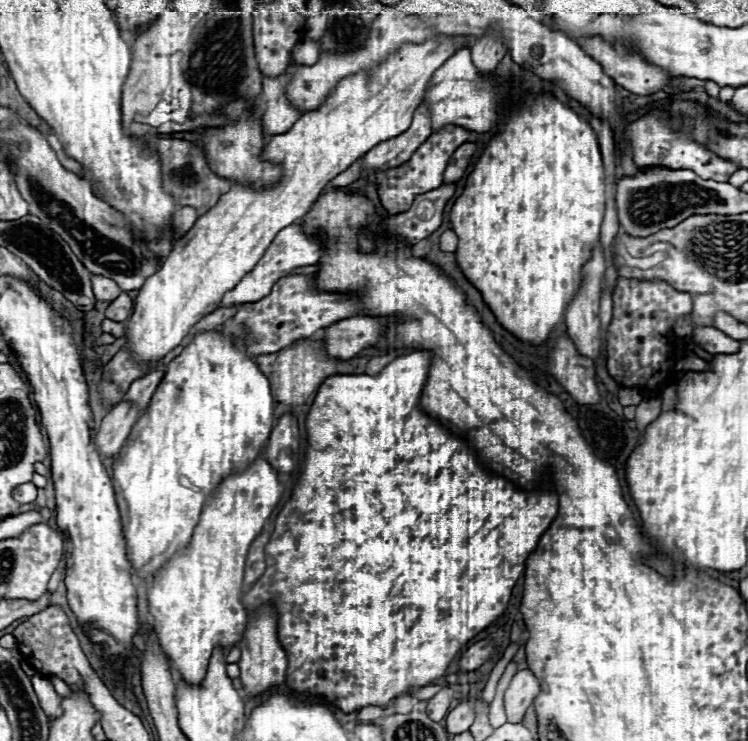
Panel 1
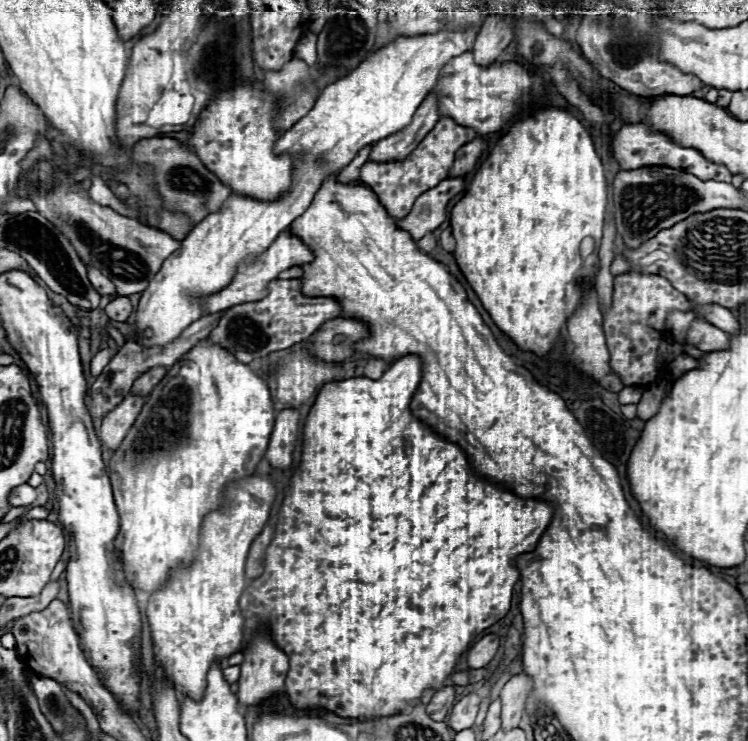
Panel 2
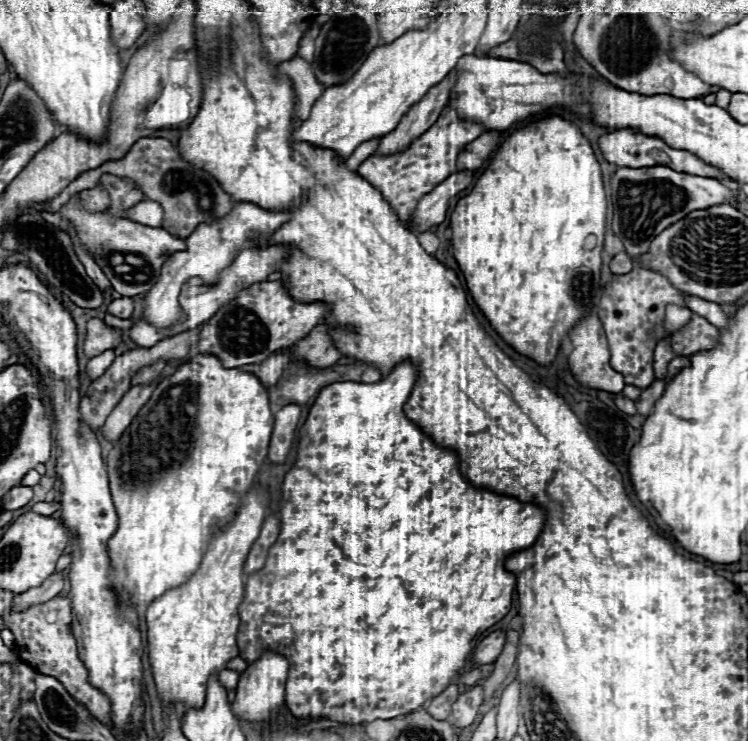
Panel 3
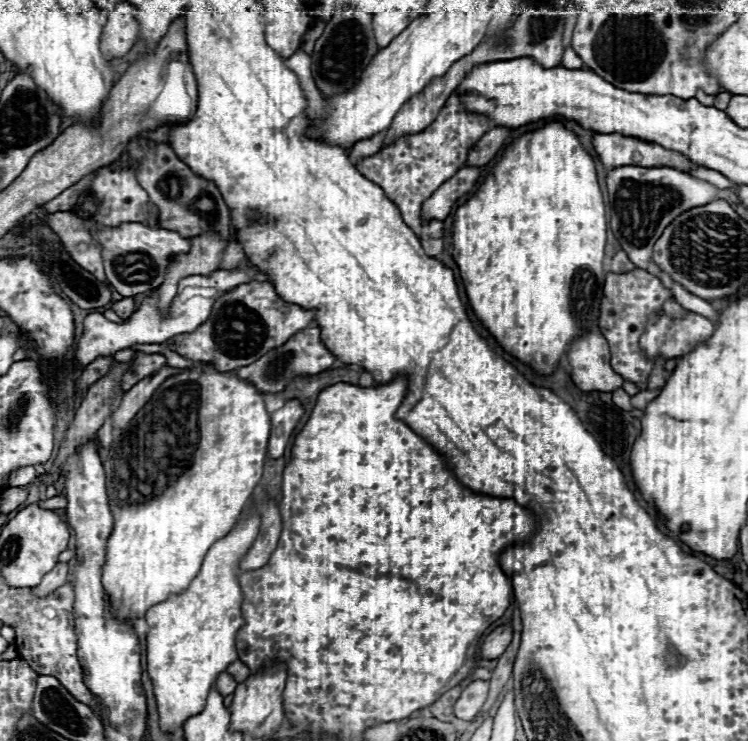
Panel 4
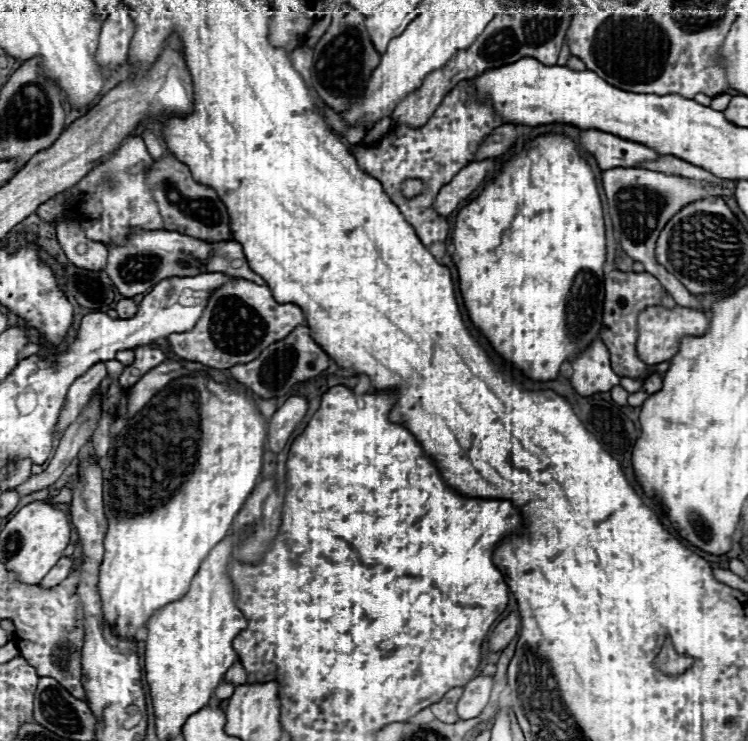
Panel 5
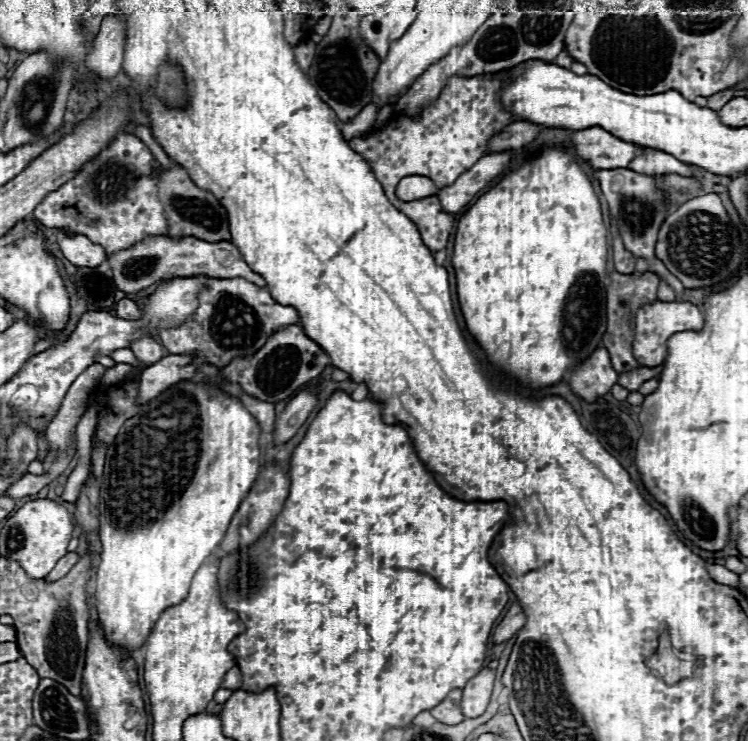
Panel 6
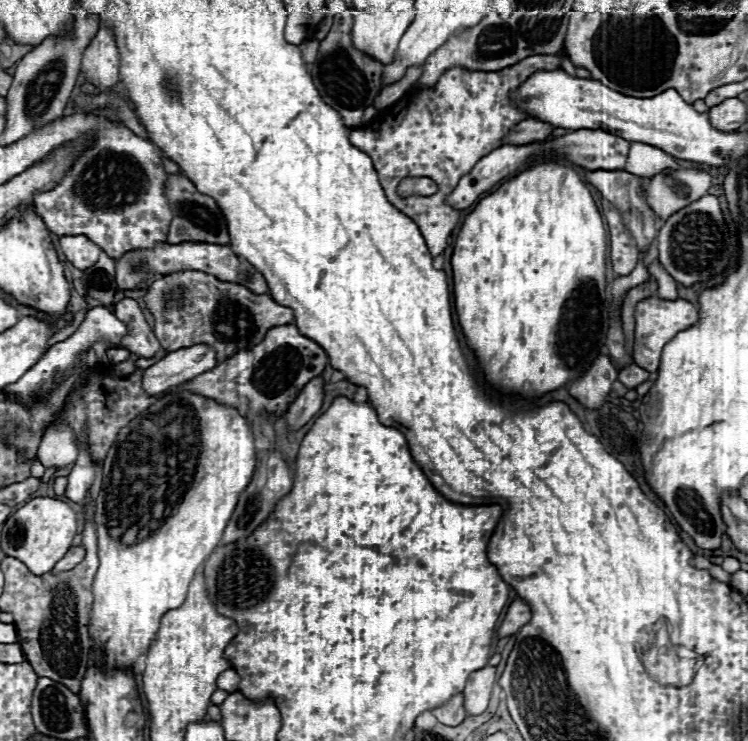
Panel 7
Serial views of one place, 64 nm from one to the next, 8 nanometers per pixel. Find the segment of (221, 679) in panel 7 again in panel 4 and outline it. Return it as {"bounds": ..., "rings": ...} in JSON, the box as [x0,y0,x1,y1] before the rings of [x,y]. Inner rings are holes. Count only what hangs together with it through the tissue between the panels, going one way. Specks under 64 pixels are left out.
{"bounds":[228,660,250,682],"rings":[[[236,660],[236,662],[232,662],[230,666],[228,666],[228,672],[238,680],[238,682],[242,682],[242,680],[246,680],[248,676],[250,676],[250,670],[248,670],[248,666],[244,664],[244,662],[240,662],[240,660]]]}

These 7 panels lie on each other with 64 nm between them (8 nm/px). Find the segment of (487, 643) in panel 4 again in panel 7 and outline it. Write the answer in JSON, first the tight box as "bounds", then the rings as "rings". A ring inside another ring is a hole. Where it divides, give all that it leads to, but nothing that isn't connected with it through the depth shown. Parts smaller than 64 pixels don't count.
{"bounds":[498,600,530,638],"rings":[[[514,600],[506,612],[506,618],[502,620],[500,628],[498,628],[498,638],[506,638],[512,636],[514,632],[518,632],[524,624],[530,622],[530,608],[526,602],[522,600]]]}

